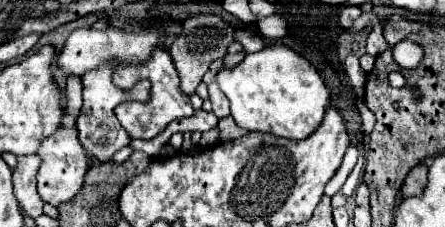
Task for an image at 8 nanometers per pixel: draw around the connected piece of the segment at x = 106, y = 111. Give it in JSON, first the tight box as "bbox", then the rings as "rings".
{"bbox":[76,63,151,163],"rings":[[[104,63],[100,65],[98,69],[94,71],[88,71],[84,77],[82,77],[82,83],[84,83],[84,105],[82,105],[82,111],[80,111],[80,117],[76,121],[76,127],[78,127],[78,139],[82,143],[82,147],[94,157],[98,159],[100,163],[106,163],[106,161],[112,161],[114,153],[120,151],[122,147],[126,147],[132,137],[124,131],[124,127],[118,123],[116,115],[114,115],[114,107],[118,103],[124,103],[126,99],[136,99],[136,101],[146,101],[150,99],[151,84],[147,79],[139,80],[136,85],[127,91],[123,91],[120,87],[116,87],[112,83],[112,65],[110,63]]]}

